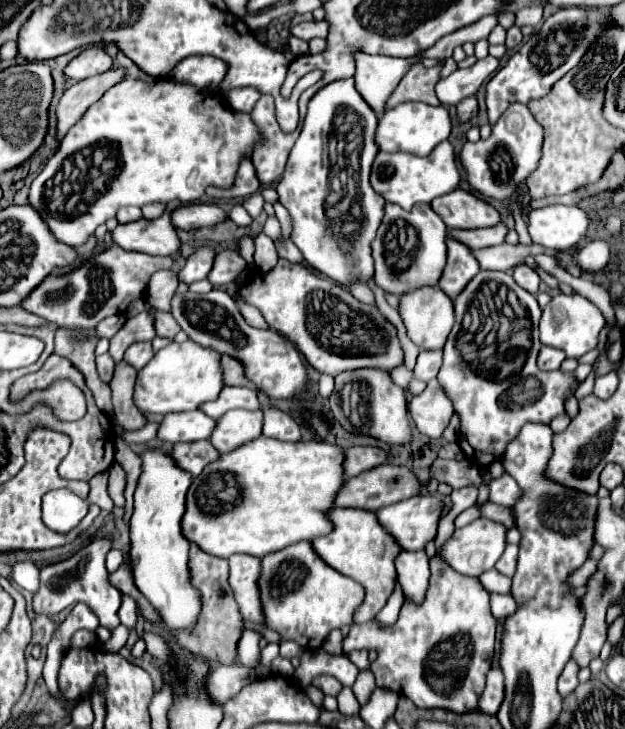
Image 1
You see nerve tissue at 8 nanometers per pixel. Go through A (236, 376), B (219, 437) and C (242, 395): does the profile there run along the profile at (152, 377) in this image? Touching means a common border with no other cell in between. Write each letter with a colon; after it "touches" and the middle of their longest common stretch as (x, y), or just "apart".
A: touches (223, 371)
B: apart
C: touches (215, 398)

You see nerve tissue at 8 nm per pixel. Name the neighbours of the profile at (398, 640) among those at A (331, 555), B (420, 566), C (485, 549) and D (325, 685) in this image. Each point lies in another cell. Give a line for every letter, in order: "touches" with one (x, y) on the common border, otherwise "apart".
A: touches (363, 622)
B: touches (426, 589)
C: touches (452, 567)
D: apart

